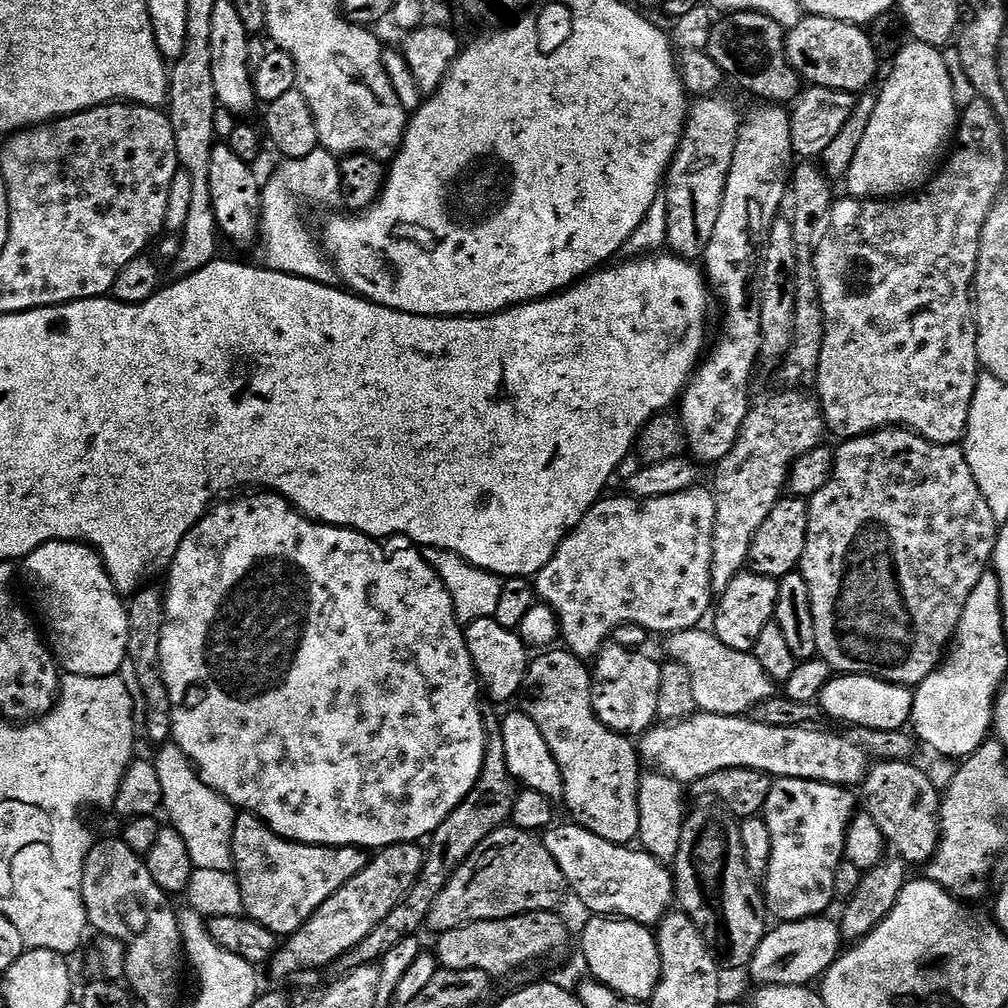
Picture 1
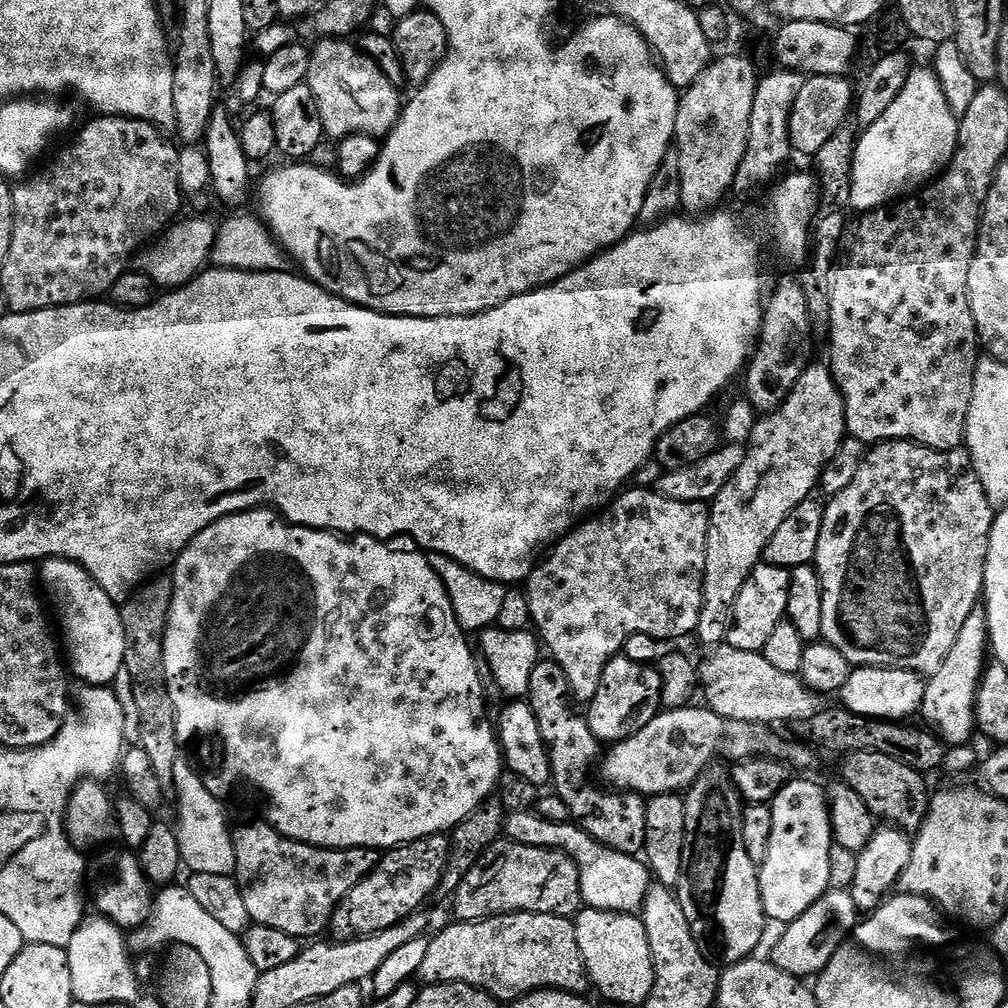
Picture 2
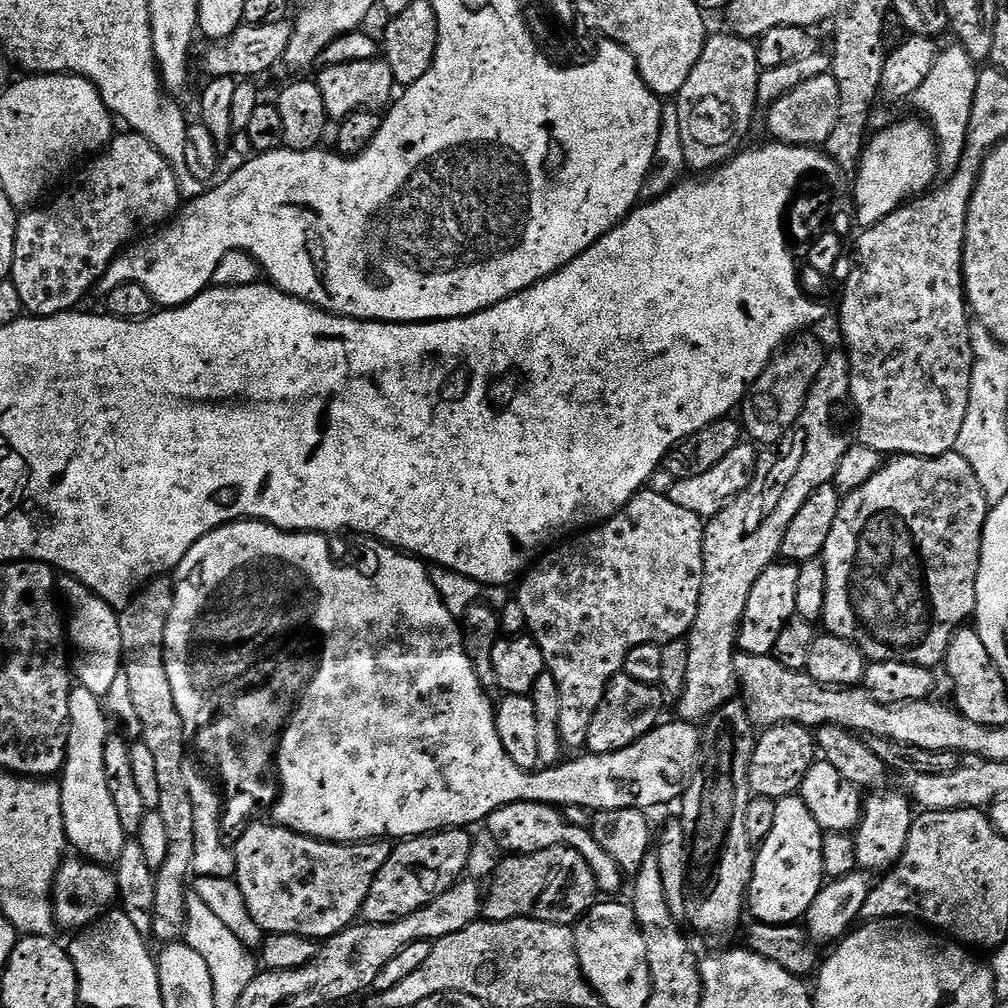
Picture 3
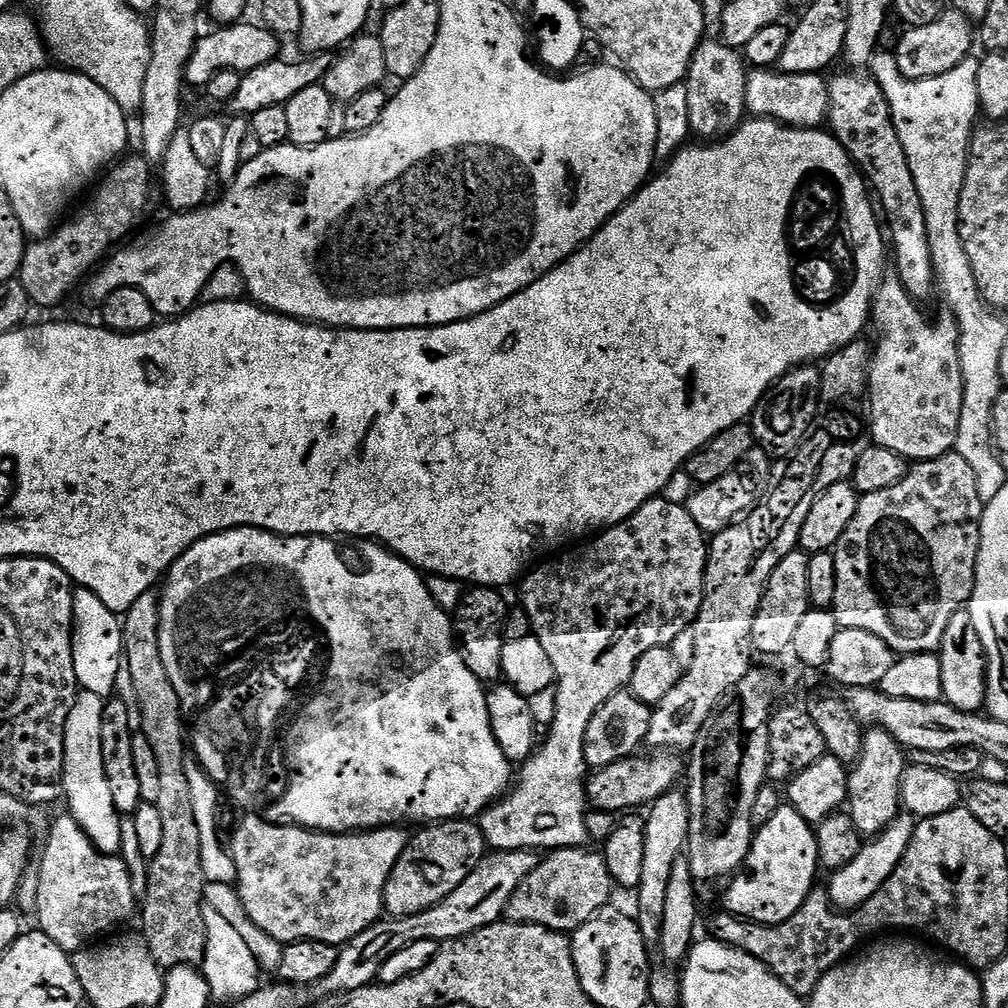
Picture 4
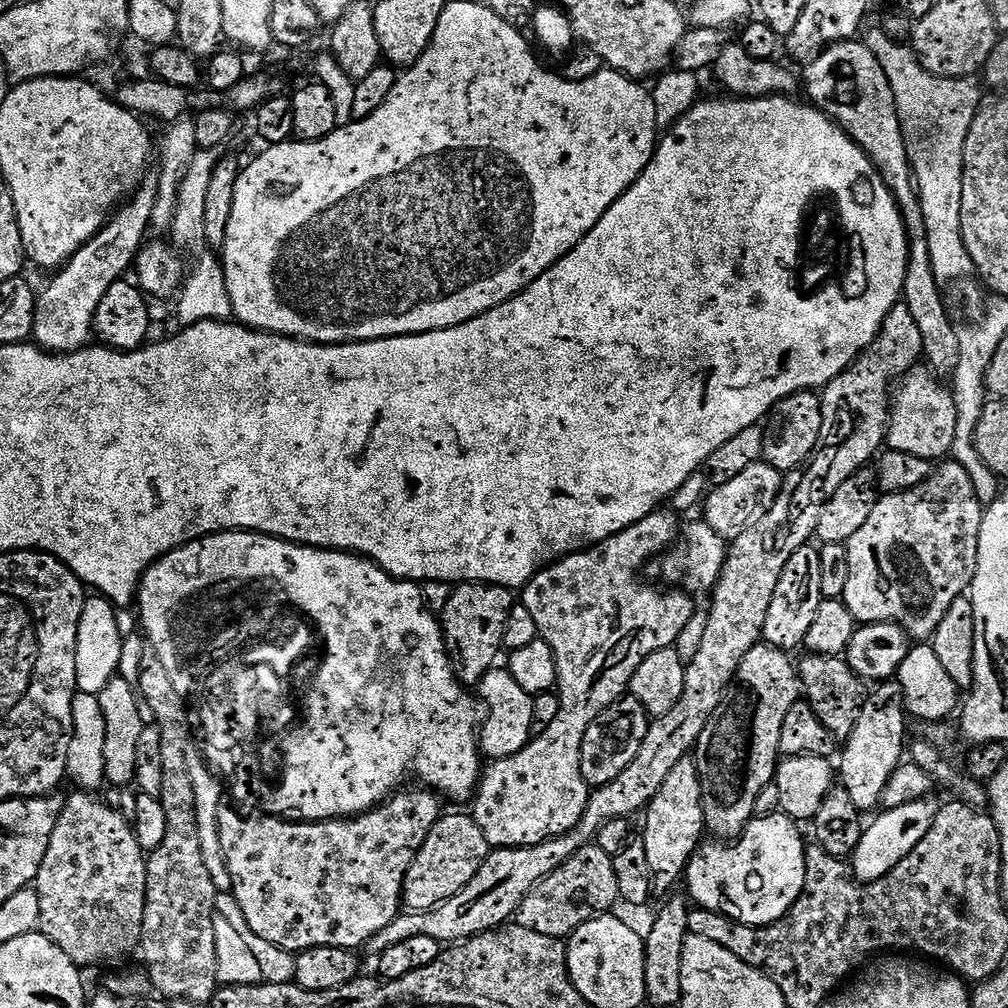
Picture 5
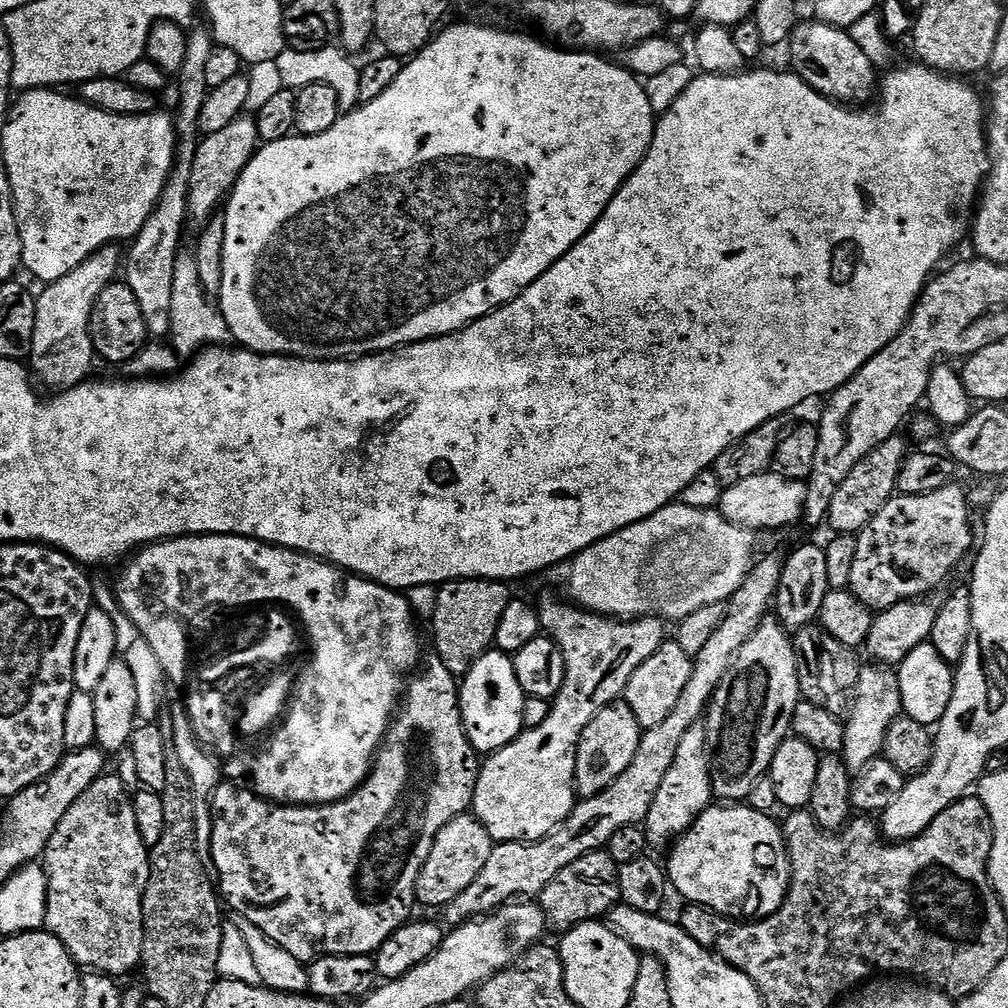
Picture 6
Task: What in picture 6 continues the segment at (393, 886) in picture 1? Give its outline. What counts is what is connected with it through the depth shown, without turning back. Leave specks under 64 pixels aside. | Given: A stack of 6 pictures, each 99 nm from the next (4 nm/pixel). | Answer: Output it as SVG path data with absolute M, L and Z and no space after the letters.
M475 815L455 816L450 822L446 822L446 826L438 830L438 838L434 838L430 858L426 858L426 866L422 866L422 874L418 874L417 901L421 905L424 903L426 907L437 910L454 902L454 898L458 898L458 894L462 894L462 890L466 890L466 886L470 886L470 882L474 882L474 878L482 874L493 847L494 842L490 838L488 827L477 820Z

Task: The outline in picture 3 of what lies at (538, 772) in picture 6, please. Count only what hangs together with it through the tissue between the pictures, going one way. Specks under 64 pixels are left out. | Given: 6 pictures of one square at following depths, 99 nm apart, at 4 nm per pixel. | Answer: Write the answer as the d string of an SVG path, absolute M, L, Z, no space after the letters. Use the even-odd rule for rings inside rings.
M641 490L637 492L636 497L622 511L614 513L603 524L593 526L576 534L580 536L573 535L568 538L573 538L573 540L566 541L561 548L553 547L547 554L541 555L523 573L522 579L519 581L519 584L521 584L518 599L522 606L522 611L526 613L526 618L528 619L528 632L532 639L538 642L538 646L544 655L544 667L552 673L552 676L558 682L558 690L560 691L558 726L560 727L560 740L564 743L565 749L583 749L587 745L590 722L594 718L594 714L598 710L598 706L602 702L610 682L615 676L623 673L626 656L630 653L630 650L643 644L663 646L669 640L679 640L687 637L688 631L692 629L692 623L698 614L698 598L702 590L702 574L704 573L704 526L705 521L701 516L686 510L683 506L677 506L676 503L670 502L667 494ZM531 802L502 806L494 810L494 814L488 816L486 827L492 835L493 842L501 848L501 853L504 854L525 856L531 852L553 848L556 844L578 850L578 854L582 854L582 858L590 862L590 870L594 870L596 887L601 893L618 891L626 880L625 873L621 872L618 862L614 862L614 858L610 858L610 854L606 854L602 846L598 846L598 842L594 842L591 831L567 824L564 821L564 813L559 807Z

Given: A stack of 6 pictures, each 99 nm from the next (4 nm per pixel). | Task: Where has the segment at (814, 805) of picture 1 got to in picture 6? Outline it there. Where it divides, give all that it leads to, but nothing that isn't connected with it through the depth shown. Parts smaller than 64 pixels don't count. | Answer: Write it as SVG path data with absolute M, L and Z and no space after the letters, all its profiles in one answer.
M728 802L723 806L713 806L707 808L690 826L688 832L684 832L671 845L670 851L667 853L666 859L666 875L668 877L669 885L677 892L682 899L688 900L689 905L698 908L707 908L709 912L716 912L720 916L727 916L729 920L743 920L745 922L750 920L764 920L770 914L774 914L782 906L782 902L788 893L788 887L792 881L792 863L788 857L788 847L784 841L784 830L779 823L772 821L773 817L766 812L759 812L753 808L745 806L740 802Z

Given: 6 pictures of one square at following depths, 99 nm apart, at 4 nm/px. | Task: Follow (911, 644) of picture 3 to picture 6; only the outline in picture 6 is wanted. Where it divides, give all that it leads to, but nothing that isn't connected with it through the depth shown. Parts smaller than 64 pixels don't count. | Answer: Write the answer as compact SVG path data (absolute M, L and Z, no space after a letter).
M953 482L930 494L895 495L856 536L858 558L854 558L854 570L850 574L848 588L868 608L883 610L907 600L927 597L941 587L940 583L963 562L964 555L973 551L974 512L968 503L967 491L963 487L960 489L958 485L959 483Z

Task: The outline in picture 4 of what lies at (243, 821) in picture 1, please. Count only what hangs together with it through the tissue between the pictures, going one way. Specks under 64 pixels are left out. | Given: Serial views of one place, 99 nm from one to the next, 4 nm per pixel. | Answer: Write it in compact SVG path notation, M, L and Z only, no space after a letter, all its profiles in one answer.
M252 814L249 820L244 820L236 828L236 833L232 836L232 844L230 843L230 851L234 858L234 866L236 867L235 889L242 898L242 906L246 906L246 914L250 914L250 922L254 922L254 926L258 926L258 930L266 930L266 934L270 934L270 938L274 938L279 944L293 944L299 940L317 940L318 942L326 942L343 946L348 941L355 938L358 934L362 934L362 930L366 930L377 920L381 919L384 912L384 891L386 890L386 882L390 878L390 870L394 870L394 862L398 862L398 858L402 858L402 850L406 850L410 839L409 833L404 833L400 826L385 826L382 828L373 828L371 830L361 830L358 832L350 832L347 834L337 834L335 832L322 832L311 828L301 828L293 826L288 822L273 822L271 819L259 820L259 815Z

